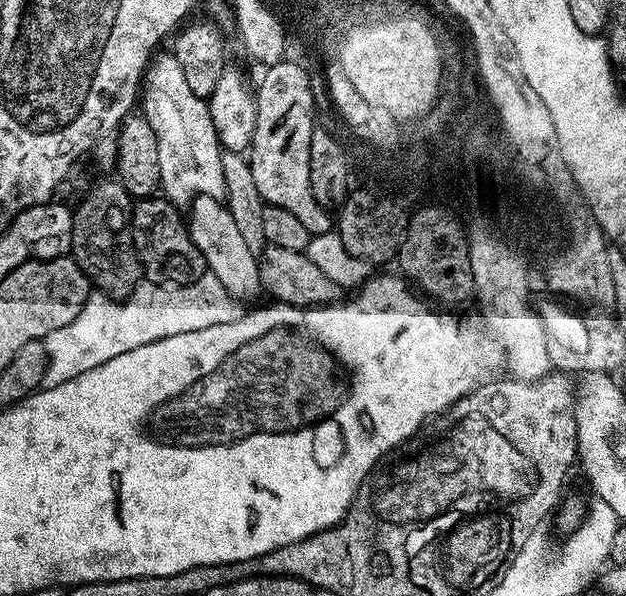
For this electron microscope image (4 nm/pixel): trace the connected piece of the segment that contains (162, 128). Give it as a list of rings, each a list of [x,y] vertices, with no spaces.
[[[167,57],[167,60],[159,62],[153,69],[154,67],[149,73],[149,81],[151,77],[152,85],[147,94],[145,94],[146,91],[142,94],[141,101],[144,101],[142,112],[146,116],[149,127],[153,127],[153,133],[157,135],[157,156],[161,158],[159,184],[162,196],[179,207],[190,206],[197,197],[226,198],[227,187],[221,167],[224,150],[217,139],[217,131],[213,127],[207,101],[193,95],[193,90],[189,88],[185,75],[181,75],[181,67],[172,58]]]

